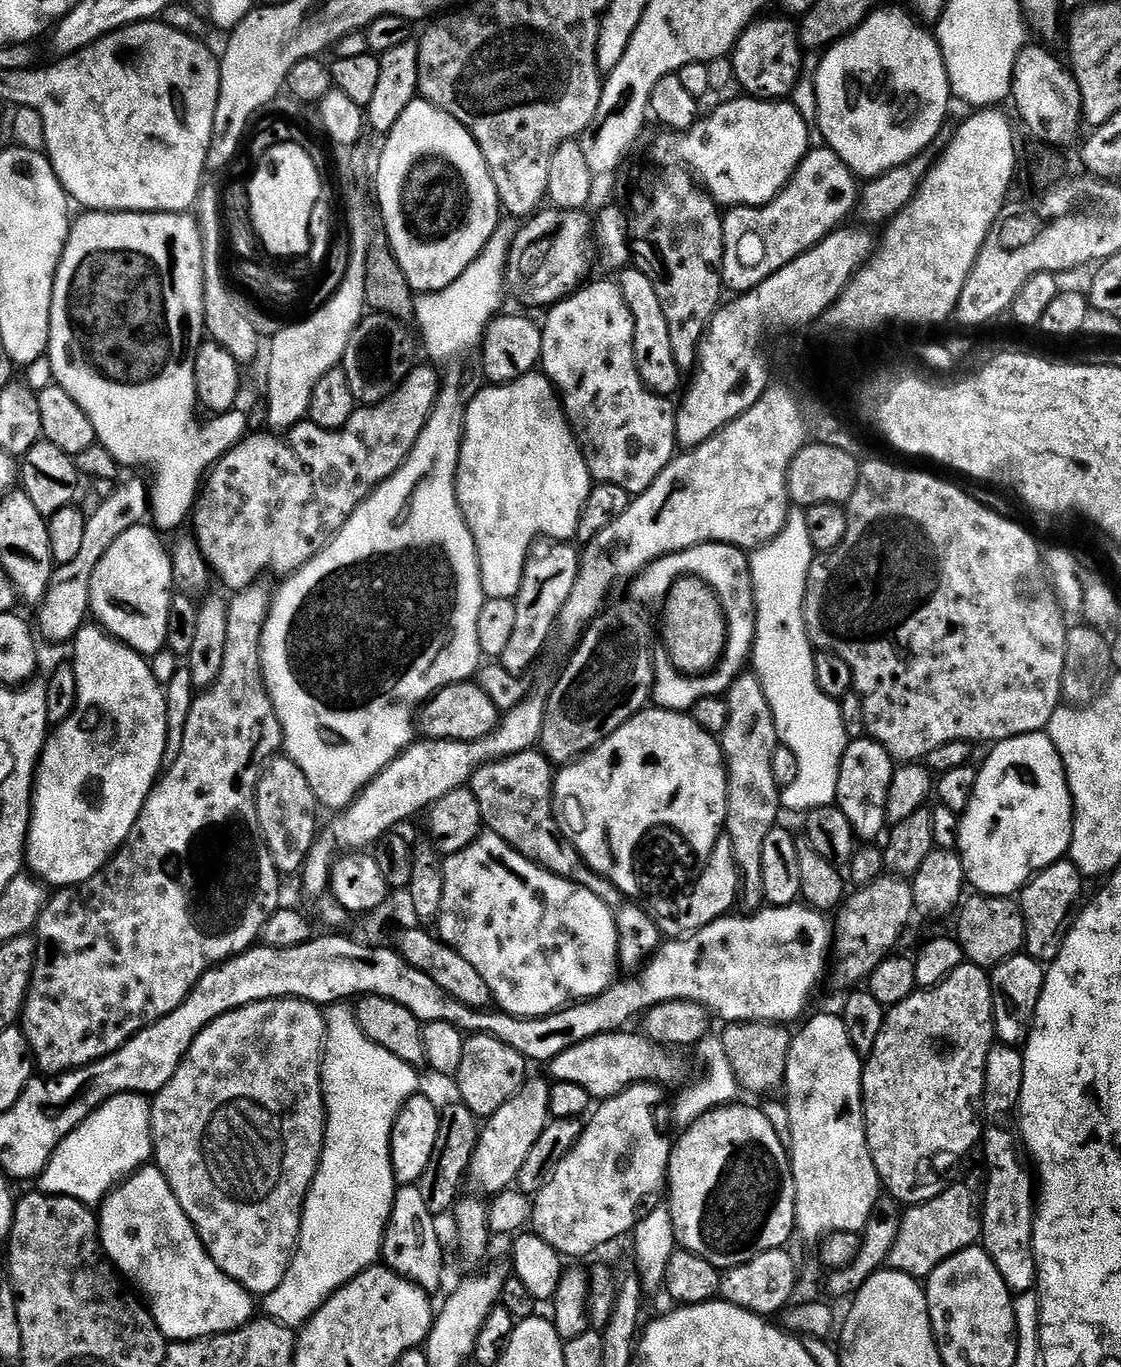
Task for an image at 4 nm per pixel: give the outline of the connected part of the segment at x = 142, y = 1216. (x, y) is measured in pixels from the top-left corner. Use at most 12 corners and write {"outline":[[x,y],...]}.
{"outline":[[159,1168],[99,1205],[100,1243],[169,1341],[231,1332],[253,1293]]}

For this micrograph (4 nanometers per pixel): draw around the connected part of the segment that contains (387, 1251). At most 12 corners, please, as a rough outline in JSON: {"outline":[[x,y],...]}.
{"outline":[[399,1185],[381,1245],[386,1266],[428,1292],[444,1252],[419,1185]]}

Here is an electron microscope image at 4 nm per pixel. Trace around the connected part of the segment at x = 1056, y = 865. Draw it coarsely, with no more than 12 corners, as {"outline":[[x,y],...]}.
{"outline":[[1045,863],[1019,893],[1024,944],[1047,957],[1077,907],[1082,873]]}

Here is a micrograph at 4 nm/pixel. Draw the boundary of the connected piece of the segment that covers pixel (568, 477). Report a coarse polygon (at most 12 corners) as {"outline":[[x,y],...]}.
{"outline":[[533,370],[466,404],[456,495],[480,577],[519,589],[594,479]]}

